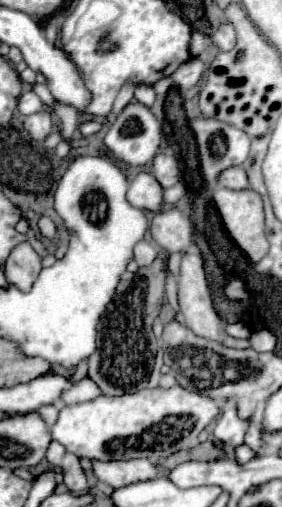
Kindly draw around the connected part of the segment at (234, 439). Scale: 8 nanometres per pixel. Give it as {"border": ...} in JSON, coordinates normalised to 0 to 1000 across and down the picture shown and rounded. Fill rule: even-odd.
{"border":[[[809,793],[809,797],[794,797],[794,805],[780,813],[773,836],[759,844],[759,860],[794,880],[844,880],[865,872],[865,856],[879,848],[887,832],[894,832],[894,824],[851,824],[837,797]]]}

